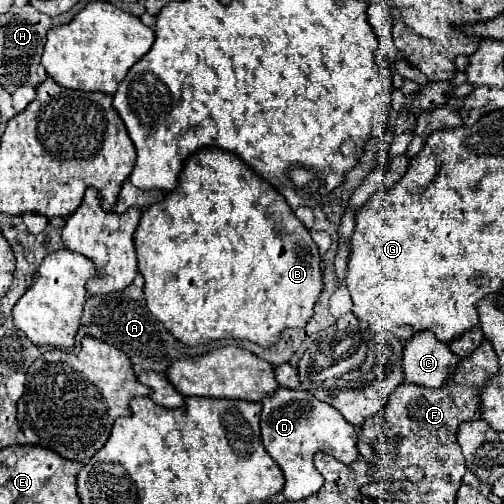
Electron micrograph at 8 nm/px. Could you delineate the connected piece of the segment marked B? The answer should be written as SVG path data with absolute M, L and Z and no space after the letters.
M205 148L185 162L179 186L143 212L135 248L145 278L147 308L185 346L221 338L273 346L285 328L307 326L323 290L321 256L309 230L269 182L227 150Z

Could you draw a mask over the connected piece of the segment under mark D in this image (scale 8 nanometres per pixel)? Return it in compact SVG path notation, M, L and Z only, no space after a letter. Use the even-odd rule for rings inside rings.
M279 388L273 396L263 400L261 410L261 438L269 456L279 464L285 476L285 500L303 500L323 486L323 478L313 466L315 452L325 452L343 464L359 458L355 428L329 404L323 404L309 392Z

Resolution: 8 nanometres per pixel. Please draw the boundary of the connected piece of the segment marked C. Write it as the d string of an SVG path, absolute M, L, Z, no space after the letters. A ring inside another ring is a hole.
M417 332L403 350L405 380L425 388L439 388L457 370L459 358L431 332Z

